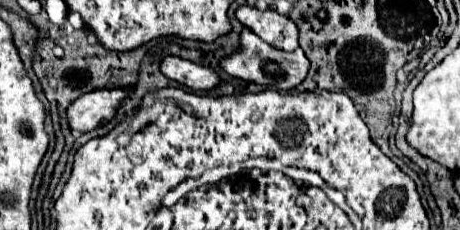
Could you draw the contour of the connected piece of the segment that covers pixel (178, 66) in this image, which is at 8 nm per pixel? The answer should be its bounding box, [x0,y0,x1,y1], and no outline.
[161,57,221,91]

